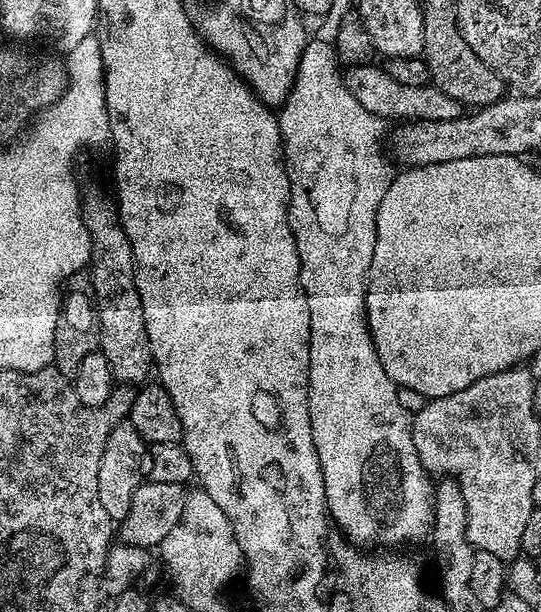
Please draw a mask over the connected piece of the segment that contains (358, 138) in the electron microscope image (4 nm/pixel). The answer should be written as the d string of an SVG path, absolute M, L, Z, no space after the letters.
M311 37L306 43L301 56L301 64L294 77L292 88L288 92L286 101L277 111L278 127L282 137L282 152L286 164L286 175L290 178L290 227L294 243L298 249L300 272L298 280L302 283L308 312L310 313L310 379L308 380L308 408L310 409L310 423L312 424L312 440L316 444L316 456L320 456L320 468L324 476L324 492L326 503L330 508L330 516L334 519L339 530L346 535L353 545L359 548L370 548L373 542L379 542L379 547L394 548L397 542L406 542L409 538L427 537L432 526L432 482L426 470L420 464L420 456L416 452L414 431L412 429L412 415L405 410L397 399L399 386L384 372L384 364L380 364L380 356L374 347L374 335L370 332L370 322L366 318L366 280L370 277L372 256L376 252L376 236L378 235L378 211L383 209L386 194L390 191L390 181L395 176L395 167L390 167L391 159L382 155L382 141L387 141L387 119L368 112L368 108L360 108L356 96L348 92L344 81L343 71L340 69L339 59L331 43Z

